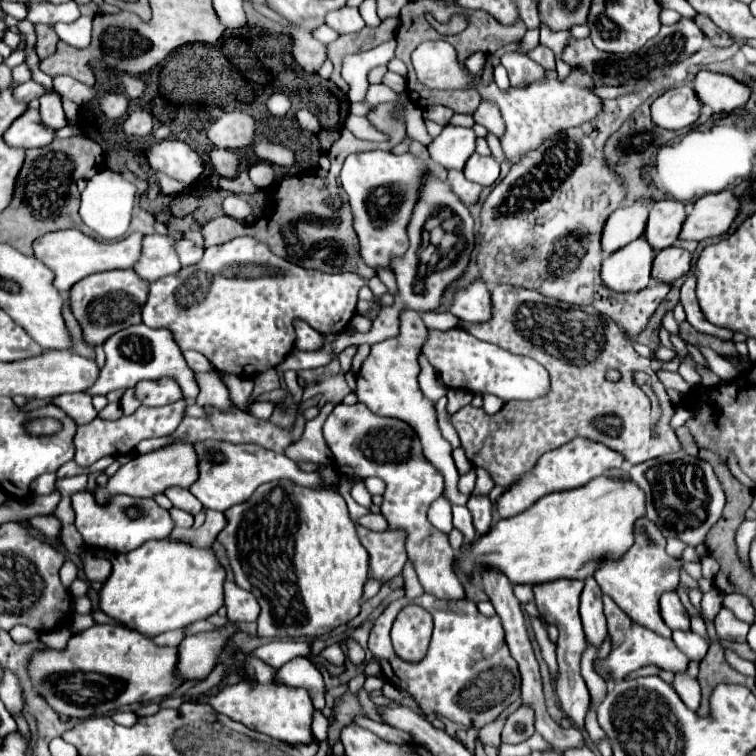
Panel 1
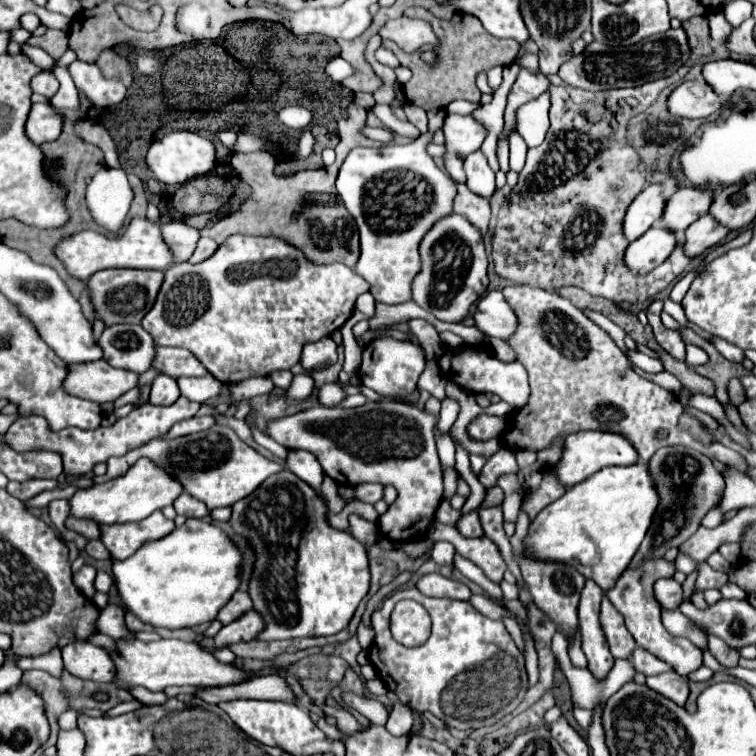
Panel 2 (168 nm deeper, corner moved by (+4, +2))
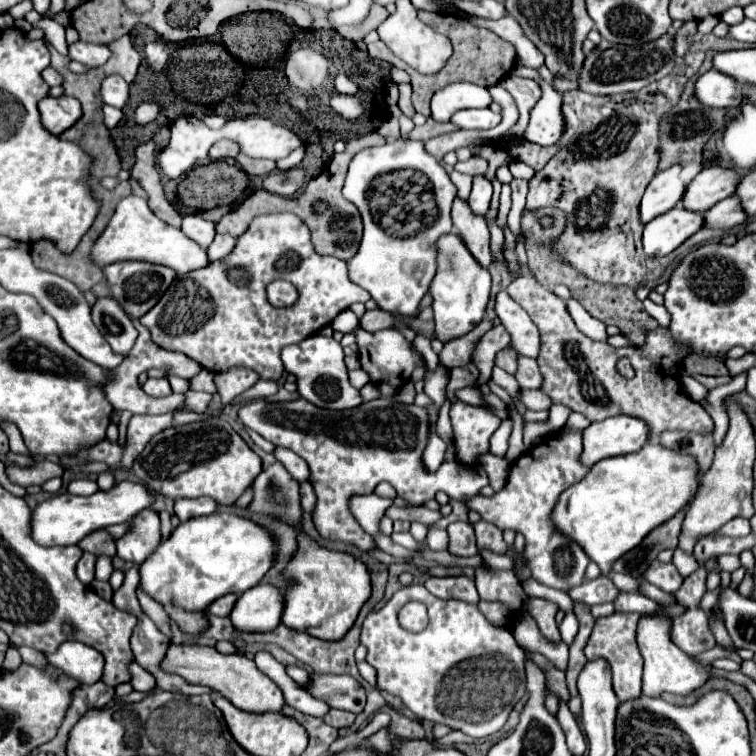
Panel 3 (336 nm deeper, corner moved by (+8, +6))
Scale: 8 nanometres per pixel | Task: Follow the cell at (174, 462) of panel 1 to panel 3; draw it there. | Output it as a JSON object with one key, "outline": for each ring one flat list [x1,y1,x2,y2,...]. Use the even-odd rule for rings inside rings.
{"outline":[[122,481,114,485,110,491,96,491,90,497,60,493,38,503,36,509,32,511,32,539,38,545,46,545,46,547,76,545,82,537,86,537,92,531,130,521,136,513,148,509,152,501,154,501,154,495,144,485,136,485,130,481]]}

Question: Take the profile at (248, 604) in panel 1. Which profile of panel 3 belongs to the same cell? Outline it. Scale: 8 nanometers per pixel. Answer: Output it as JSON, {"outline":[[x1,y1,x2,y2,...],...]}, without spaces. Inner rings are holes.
{"outline":[[224,595,224,597,220,597,220,599,216,599,214,603,208,605,208,613,210,613,210,615,218,615,218,617,230,615,236,599,238,599,236,595]]}

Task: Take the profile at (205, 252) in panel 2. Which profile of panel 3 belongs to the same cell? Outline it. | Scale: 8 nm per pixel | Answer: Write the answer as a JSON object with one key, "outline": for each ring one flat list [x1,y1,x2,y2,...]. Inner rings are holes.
{"outline":[[218,235,216,241,212,241,212,245,208,247,208,255,212,257,212,261,224,259,234,251,234,247,236,247,236,239,232,235]]}

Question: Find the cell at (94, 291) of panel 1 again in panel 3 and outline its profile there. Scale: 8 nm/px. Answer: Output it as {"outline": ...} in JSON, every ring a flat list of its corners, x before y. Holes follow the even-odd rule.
{"outline":[[120,261,120,263,112,263,112,265,104,267,104,275,108,279,112,297,132,317,142,317,144,313,148,313,160,301,160,297,166,293,166,289,174,283,174,279,178,277,178,273,174,269,164,267,164,265,156,265,156,263,148,263,148,261]]}

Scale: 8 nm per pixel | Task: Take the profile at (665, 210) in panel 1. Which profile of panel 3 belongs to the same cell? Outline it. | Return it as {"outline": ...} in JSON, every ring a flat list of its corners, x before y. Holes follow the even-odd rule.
{"outline":[[712,165,712,169,704,169,694,177,694,181,688,185,680,205,686,209,696,211,708,211,718,201,730,197,740,183,740,175,734,169,724,169,718,165]]}

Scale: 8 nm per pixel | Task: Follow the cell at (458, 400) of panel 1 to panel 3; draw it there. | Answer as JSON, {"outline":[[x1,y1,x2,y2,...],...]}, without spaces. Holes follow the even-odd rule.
{"outline":[[434,433,430,437,424,453,422,453,422,465,424,465,424,469,428,473,434,473,446,461,444,455,446,455,446,443,438,437,438,433]]}

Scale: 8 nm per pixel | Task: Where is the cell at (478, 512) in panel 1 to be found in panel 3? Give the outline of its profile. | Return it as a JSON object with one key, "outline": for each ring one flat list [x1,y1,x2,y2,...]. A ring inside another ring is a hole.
{"outline":[[450,523,448,525,448,553,458,555,458,557,472,557,478,555,478,545,476,545,476,535,470,523]]}

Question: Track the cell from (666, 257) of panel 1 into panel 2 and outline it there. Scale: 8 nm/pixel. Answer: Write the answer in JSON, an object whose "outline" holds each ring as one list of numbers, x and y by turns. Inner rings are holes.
{"outline":[[702,215,698,221,694,221,686,229,686,241,682,245,684,255,694,259,694,257,702,255,704,251,708,251,710,247,718,245,726,235,728,235,728,229,722,229,722,225,716,225,716,221,712,221,712,217]]}

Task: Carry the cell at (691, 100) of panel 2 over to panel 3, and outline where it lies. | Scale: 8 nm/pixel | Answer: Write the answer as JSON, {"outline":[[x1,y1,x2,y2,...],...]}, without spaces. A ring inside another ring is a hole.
{"outline":[[710,69,696,81,696,97,712,107,738,107,742,103,740,83,718,69]]}

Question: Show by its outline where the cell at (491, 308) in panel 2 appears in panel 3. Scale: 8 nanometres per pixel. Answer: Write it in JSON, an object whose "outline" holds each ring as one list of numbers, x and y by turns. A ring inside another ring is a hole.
{"outline":[[500,291,496,297,496,315,512,335,512,345,524,357,536,359,540,353,540,331,528,313,506,291]]}

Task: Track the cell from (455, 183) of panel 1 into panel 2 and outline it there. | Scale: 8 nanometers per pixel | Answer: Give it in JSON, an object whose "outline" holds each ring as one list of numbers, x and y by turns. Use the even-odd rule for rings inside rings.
{"outline":[[456,181,456,189,458,189,458,193,454,199,454,211,468,217,468,221,472,221,472,225,480,227,484,233,488,227,488,221,490,221,488,199,472,193,464,183,458,183,458,181]]}

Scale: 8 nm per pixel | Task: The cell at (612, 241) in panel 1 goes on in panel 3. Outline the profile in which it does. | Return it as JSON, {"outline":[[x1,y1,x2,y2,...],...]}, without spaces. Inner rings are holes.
{"outline":[[674,165,666,171,656,173,656,177,646,187,646,193,640,203,640,219,642,223,652,221,654,217,670,211,682,199,686,191,686,183,680,179,680,165]]}

